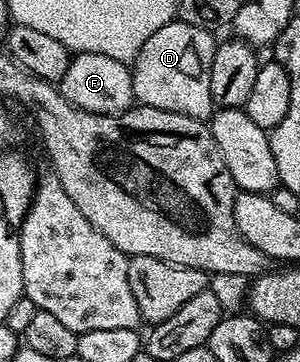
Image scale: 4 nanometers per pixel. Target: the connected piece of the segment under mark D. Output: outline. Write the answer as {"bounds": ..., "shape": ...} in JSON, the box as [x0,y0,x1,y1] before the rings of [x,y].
{"bounds":[130,21,216,120],"shape":[[[175,21],[164,25],[164,29],[156,29],[156,33],[144,41],[144,49],[140,49],[132,64],[130,76],[135,100],[144,107],[209,120],[216,110],[210,92],[215,46],[215,36],[203,27]]]}

